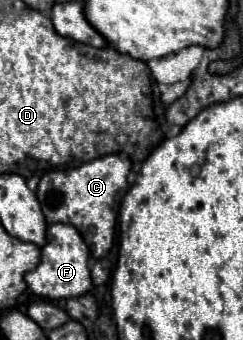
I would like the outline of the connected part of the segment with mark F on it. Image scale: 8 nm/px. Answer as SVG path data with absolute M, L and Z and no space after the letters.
M50 225L48 227L48 243L42 247L42 261L40 265L26 273L26 283L28 289L40 297L40 299L72 299L72 297L82 297L92 291L92 279L90 279L90 269L88 269L88 257L90 251L86 243L82 241L80 233L72 225Z

